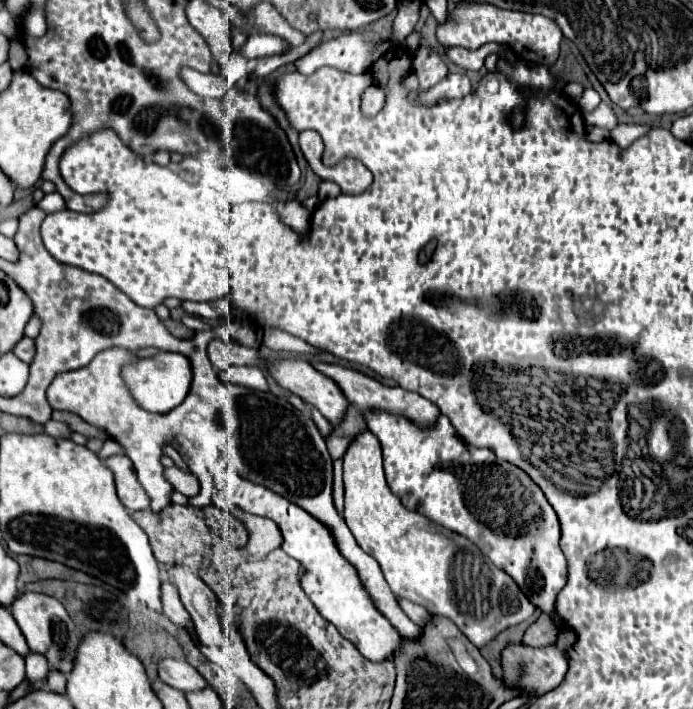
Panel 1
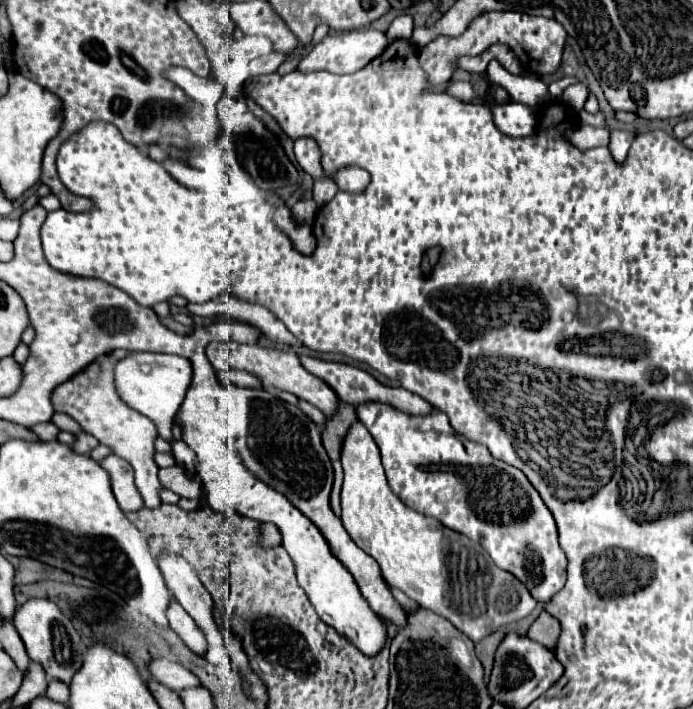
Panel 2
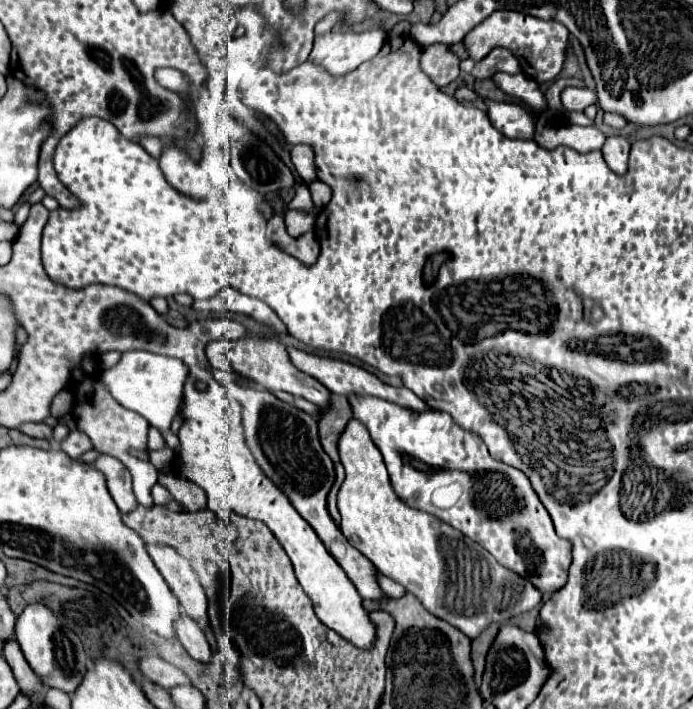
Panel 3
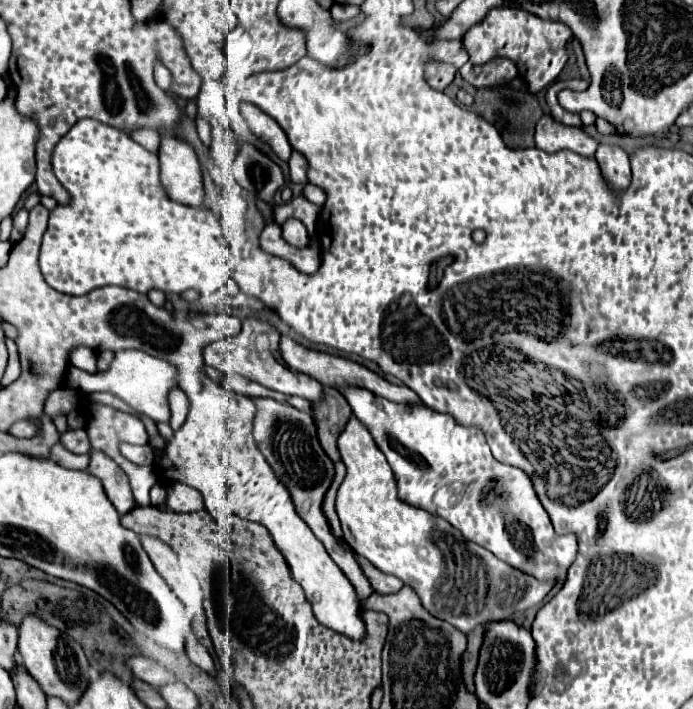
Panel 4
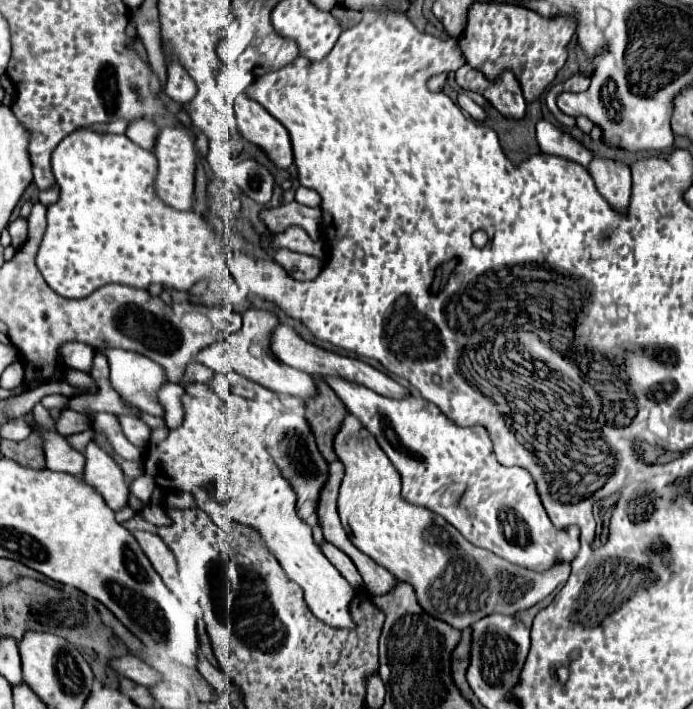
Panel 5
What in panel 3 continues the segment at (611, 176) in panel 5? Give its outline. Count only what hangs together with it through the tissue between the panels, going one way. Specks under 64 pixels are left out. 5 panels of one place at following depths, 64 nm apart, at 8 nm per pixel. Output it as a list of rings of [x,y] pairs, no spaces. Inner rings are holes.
[[[608,138],[602,146],[602,156],[608,164],[608,168],[612,172],[618,172],[618,176],[624,176],[624,172],[628,172],[628,150],[630,150],[630,144],[624,140],[624,138]]]

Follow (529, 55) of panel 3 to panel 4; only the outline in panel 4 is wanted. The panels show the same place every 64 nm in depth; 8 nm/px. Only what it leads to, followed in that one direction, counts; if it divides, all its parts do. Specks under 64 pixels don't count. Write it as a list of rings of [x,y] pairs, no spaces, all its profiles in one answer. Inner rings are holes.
[[[490,8],[488,16],[474,24],[464,34],[464,48],[470,56],[472,64],[488,64],[494,58],[508,58],[518,66],[520,78],[526,82],[530,94],[540,92],[542,88],[550,86],[558,74],[562,72],[568,54],[566,42],[570,40],[572,32],[564,22],[542,20],[530,12],[518,8]]]

